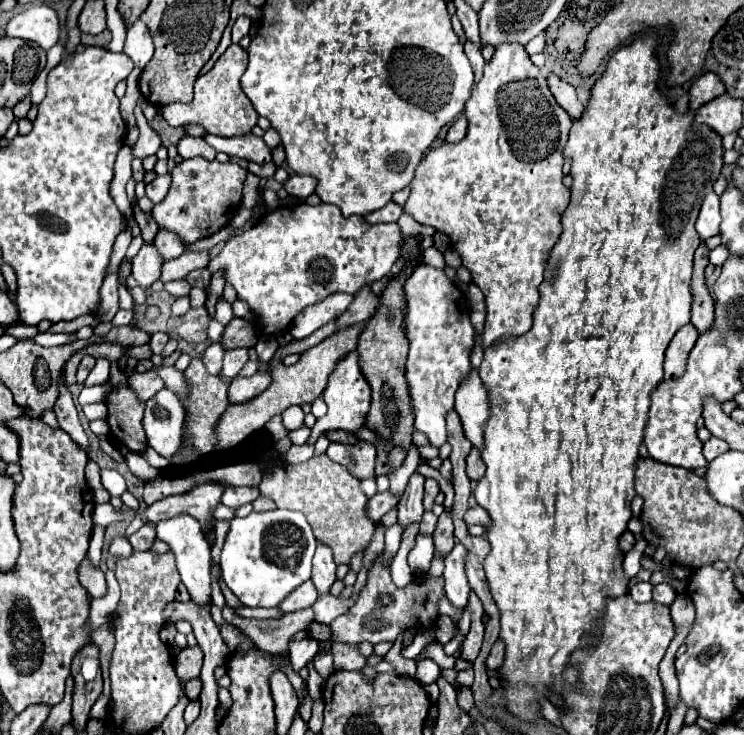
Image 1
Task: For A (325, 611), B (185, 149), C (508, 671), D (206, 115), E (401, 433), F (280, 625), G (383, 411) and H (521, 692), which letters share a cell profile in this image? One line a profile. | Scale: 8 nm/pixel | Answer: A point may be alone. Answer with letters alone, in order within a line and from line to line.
A
B
C H
D
E G
F

